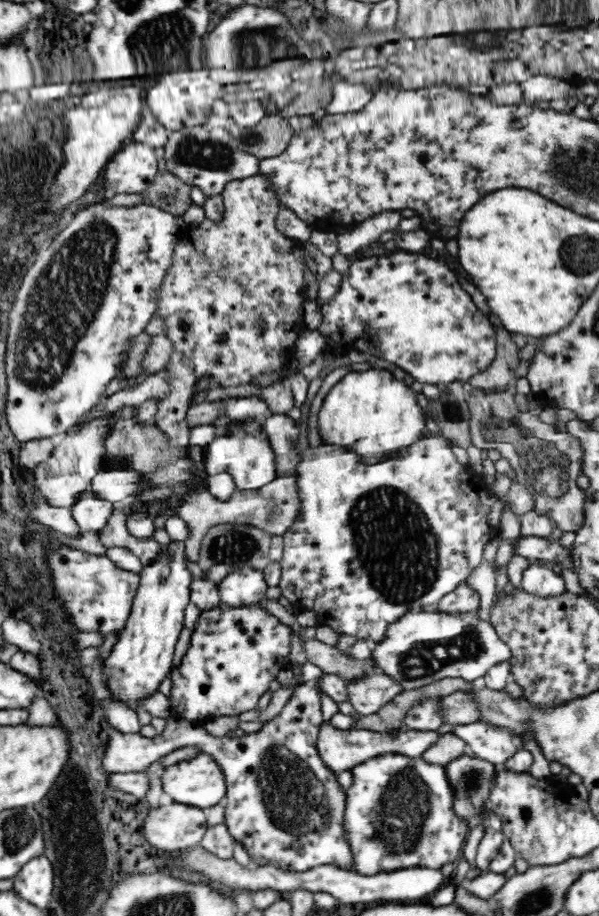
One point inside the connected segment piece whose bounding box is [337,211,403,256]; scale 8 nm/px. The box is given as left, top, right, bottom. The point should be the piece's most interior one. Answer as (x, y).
(369, 231)

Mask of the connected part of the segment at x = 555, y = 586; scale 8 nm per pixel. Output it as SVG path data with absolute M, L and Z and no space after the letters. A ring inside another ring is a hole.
M534 562L523 572L521 585L528 594L540 598L552 598L567 592L566 582L560 573L548 567L540 567Z

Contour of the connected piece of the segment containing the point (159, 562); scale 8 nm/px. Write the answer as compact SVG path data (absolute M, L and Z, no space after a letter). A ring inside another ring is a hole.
M185 541L161 544L160 552L151 563L142 565L129 619L104 660L104 675L115 694L112 699L120 699L134 709L135 702L158 689L161 680L169 674L176 644L184 630L184 610L191 601L190 584L193 578L184 548Z

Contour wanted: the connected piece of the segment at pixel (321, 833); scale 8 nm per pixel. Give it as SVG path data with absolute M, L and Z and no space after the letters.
M312 682L298 683L291 688L282 712L272 717L258 732L246 733L240 738L230 735L214 736L201 725L172 715L166 725L154 738L140 734L122 734L111 730L111 742L103 759L109 773L144 773L162 756L180 748L194 748L200 753L212 756L221 766L227 785L225 824L233 840L243 844L255 866L272 865L286 871L306 872L322 864L336 865L351 870L352 855L343 835L343 814L346 794L334 772L322 764L318 755L317 741L323 724L319 690Z

